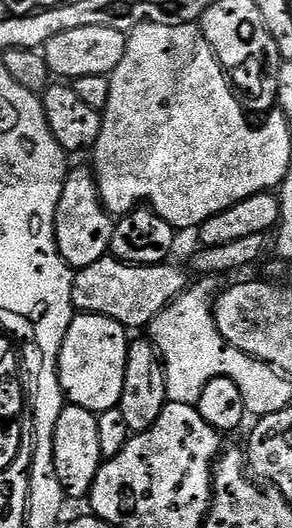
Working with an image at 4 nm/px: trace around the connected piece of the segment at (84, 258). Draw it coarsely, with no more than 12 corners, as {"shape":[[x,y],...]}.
{"shape":[[72,168],[55,242],[75,271],[110,254],[112,214],[94,172]]}

